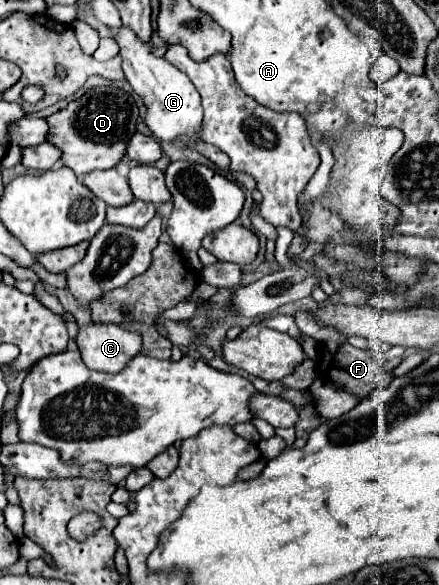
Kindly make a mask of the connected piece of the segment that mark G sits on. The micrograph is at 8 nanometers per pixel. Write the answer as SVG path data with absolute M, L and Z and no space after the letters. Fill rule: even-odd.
M128 27L116 29L114 35L122 49L120 57L122 57L124 75L128 77L128 83L132 85L132 89L142 97L142 103L146 107L144 125L152 131L152 135L164 143L176 143L182 135L202 141L200 137L202 103L200 103L200 93L192 85L192 81L174 65L170 65L166 59L154 57L150 51L150 45L136 39L136 35L128 31Z

